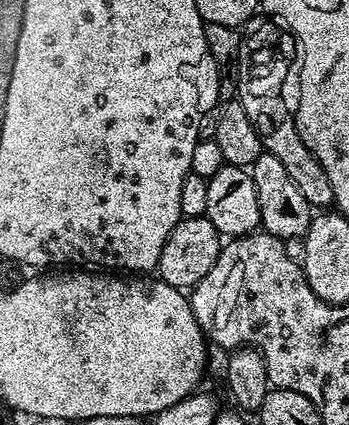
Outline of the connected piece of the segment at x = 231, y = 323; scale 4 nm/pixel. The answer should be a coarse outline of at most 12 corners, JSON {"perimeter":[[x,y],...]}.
{"perimeter":[[233,239],[195,285],[206,338],[269,360],[269,309],[245,289],[249,253]]}

